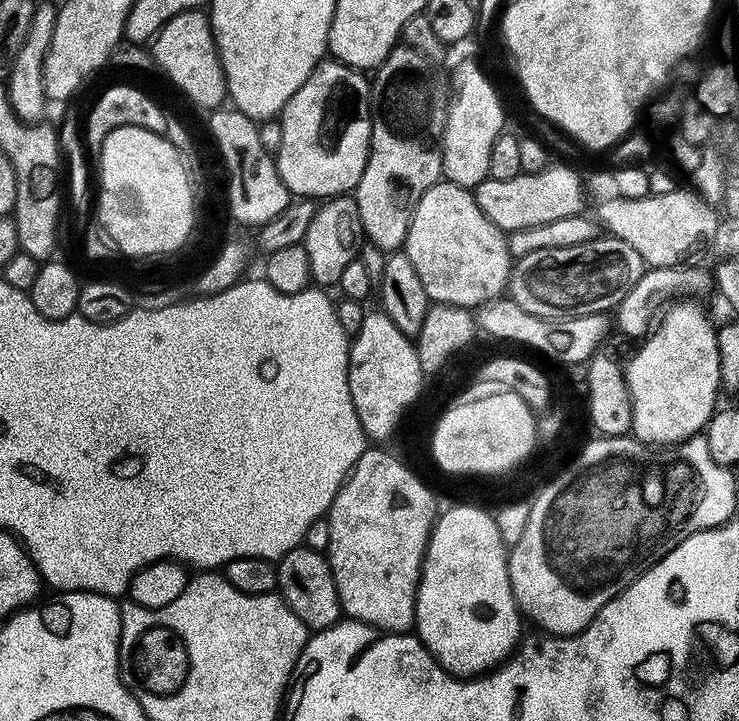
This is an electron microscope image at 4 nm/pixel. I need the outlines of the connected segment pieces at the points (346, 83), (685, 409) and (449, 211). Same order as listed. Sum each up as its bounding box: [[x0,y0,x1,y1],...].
[[274,58,374,198],[622,298,722,446],[403,182,514,310]]

